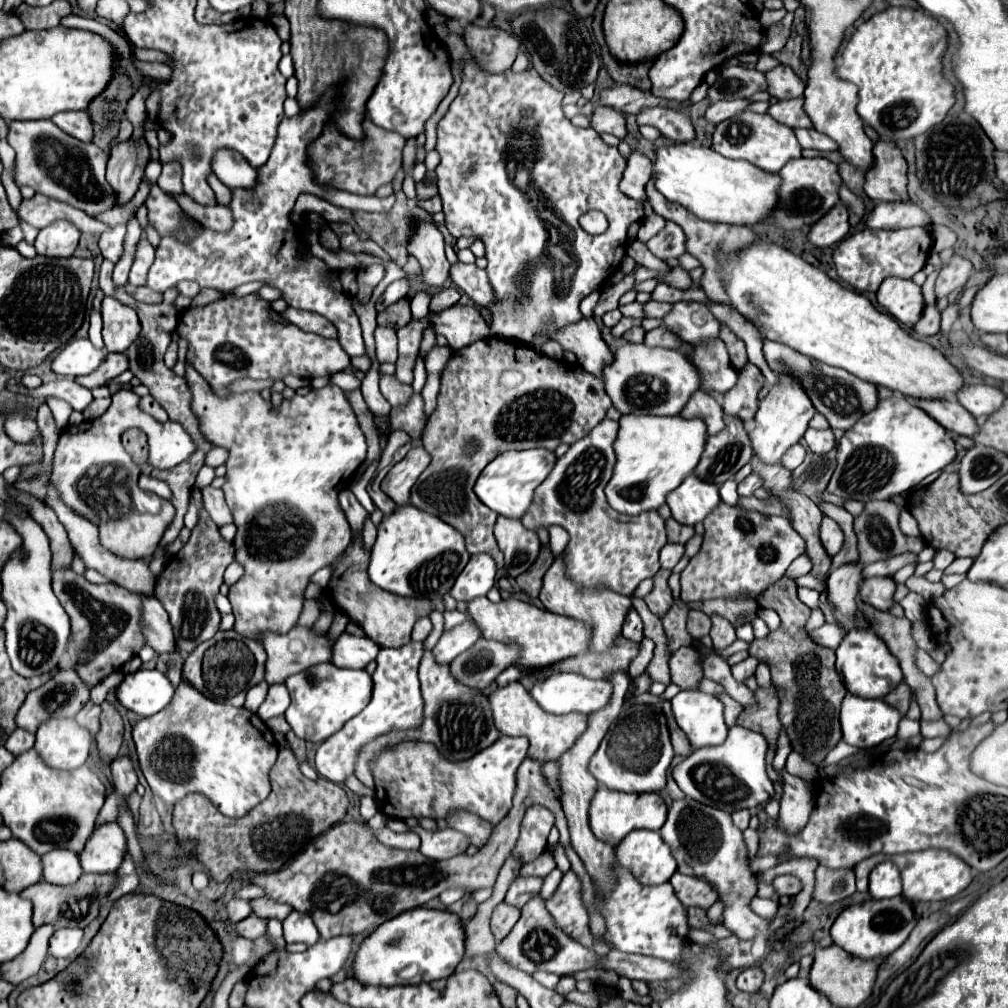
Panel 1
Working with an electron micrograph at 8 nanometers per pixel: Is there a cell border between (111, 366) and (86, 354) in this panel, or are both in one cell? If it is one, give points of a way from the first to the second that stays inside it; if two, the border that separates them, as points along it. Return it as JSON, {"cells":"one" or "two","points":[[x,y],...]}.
{"cells":"two","points":[[75,378],[89,375],[92,371],[98,369],[102,361],[107,357],[107,352]]}

